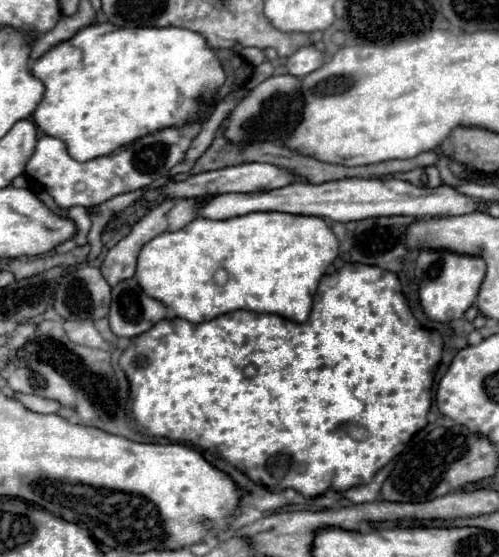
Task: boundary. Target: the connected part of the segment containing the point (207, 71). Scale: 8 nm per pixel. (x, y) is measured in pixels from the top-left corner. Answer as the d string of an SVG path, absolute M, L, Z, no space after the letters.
M109 22L83 26L73 38L45 52L33 64L31 74L45 84L45 94L33 112L33 122L47 136L65 140L69 154L79 162L107 156L119 146L147 136L157 128L181 126L195 120L211 108L217 88L225 84L225 72L219 60L211 48L205 48L205 40L197 32L176 27L117 28Z

